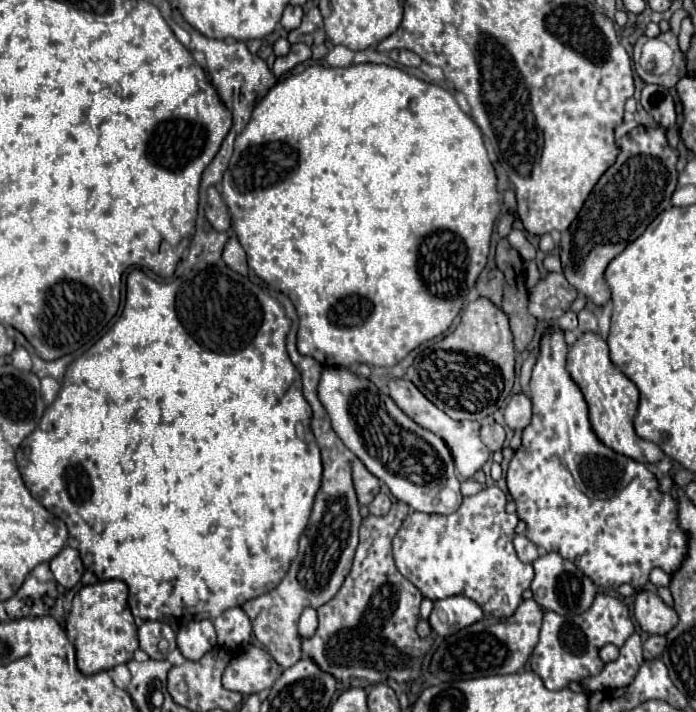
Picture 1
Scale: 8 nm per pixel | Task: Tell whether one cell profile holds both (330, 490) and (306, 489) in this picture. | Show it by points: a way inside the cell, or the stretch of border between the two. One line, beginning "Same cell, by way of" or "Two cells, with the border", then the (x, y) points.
Two cells, with the border (299, 543), (301, 535), (307, 528), (323, 476), (321, 450), (314, 435)

